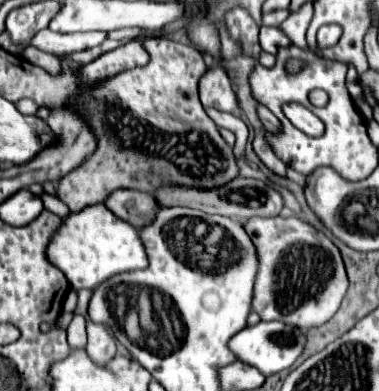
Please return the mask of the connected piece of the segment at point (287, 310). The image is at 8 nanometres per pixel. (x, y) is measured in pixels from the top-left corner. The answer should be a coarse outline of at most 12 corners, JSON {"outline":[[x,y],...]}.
{"outline":[[252,217],[252,311],[302,331],[348,289],[338,247],[298,217]]}

